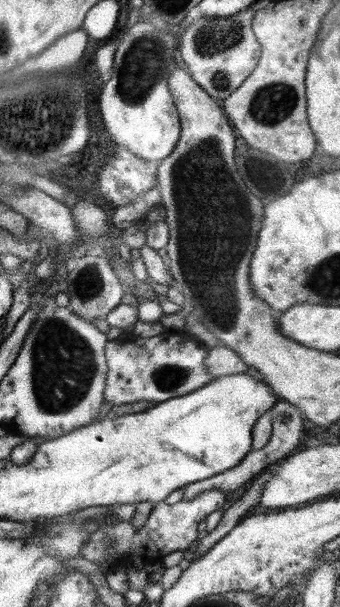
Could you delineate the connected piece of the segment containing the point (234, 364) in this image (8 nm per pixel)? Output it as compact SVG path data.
M225 345L209 348L204 362L207 372L214 379L234 374L245 374L248 371L248 365L241 359L241 356Z

